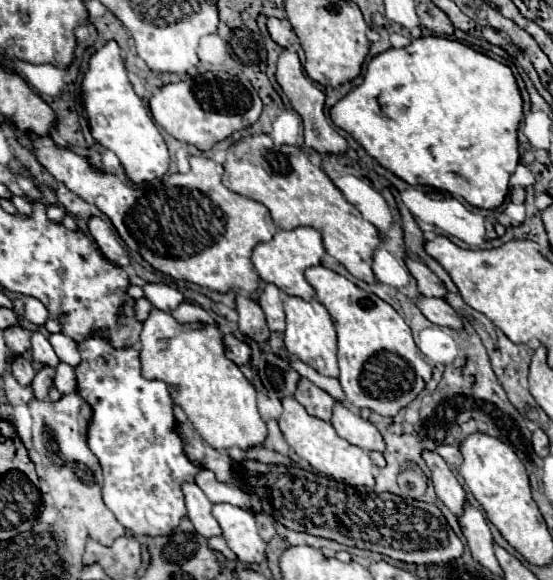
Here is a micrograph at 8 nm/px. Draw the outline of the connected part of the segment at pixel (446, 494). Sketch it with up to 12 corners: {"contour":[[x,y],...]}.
{"contour":[[422,451],[438,499],[462,513],[466,493],[436,451]]}

